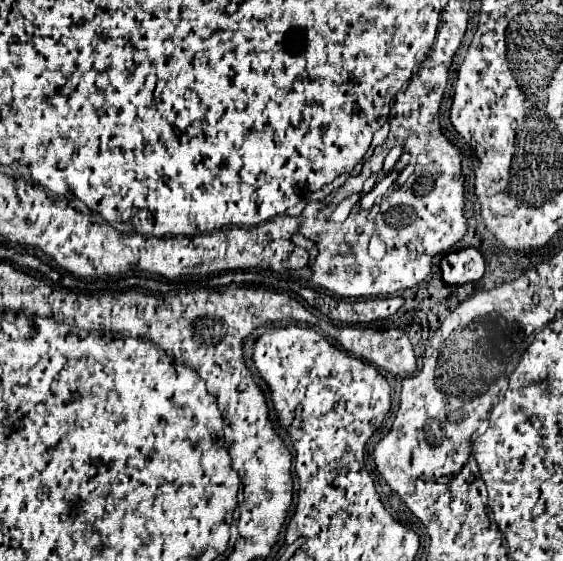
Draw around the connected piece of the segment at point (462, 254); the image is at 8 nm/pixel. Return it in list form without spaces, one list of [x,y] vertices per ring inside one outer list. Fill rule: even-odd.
[[[468,247],[462,251],[452,251],[442,259],[442,279],[448,285],[464,285],[470,281],[478,281],[484,275],[486,261],[476,247]]]

